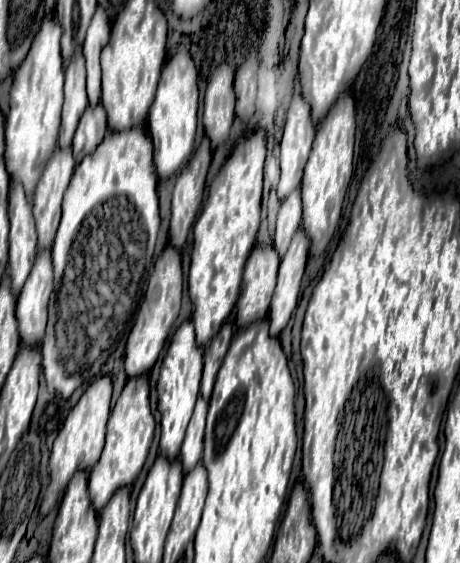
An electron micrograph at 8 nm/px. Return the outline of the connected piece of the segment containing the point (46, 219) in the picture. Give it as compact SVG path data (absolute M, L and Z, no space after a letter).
M56 148L50 162L46 164L42 182L38 182L34 194L34 220L40 250L50 250L54 244L54 236L62 216L62 196L70 184L72 172L74 172L72 152Z

